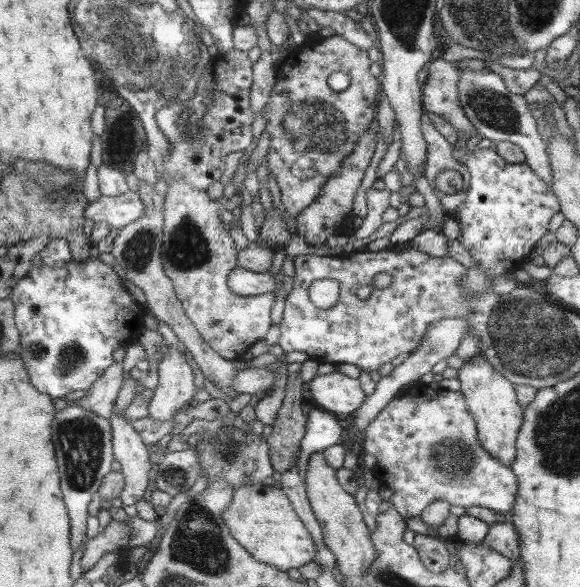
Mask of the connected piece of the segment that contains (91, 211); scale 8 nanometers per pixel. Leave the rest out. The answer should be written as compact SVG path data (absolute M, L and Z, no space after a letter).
M129 189L115 196L99 196L90 202L85 210L85 219L91 219L92 225L99 222L107 223L109 229L120 230L144 214L145 206L140 196Z

